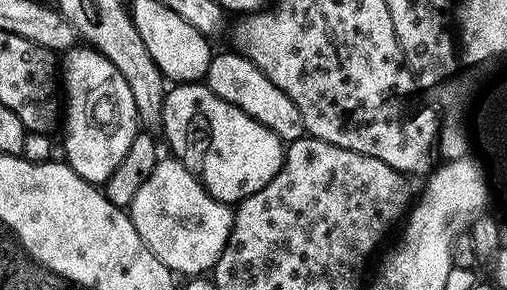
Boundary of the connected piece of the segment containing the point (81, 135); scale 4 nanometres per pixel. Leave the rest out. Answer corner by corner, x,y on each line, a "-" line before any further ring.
74,47
63,57
63,133
65,129
64,160
77,174
91,184
104,186
106,179
119,167
123,155
127,155
127,147
139,132
139,122
135,111
135,99
131,99
131,87
127,87
127,79
115,71
115,63
111,63
95,49

